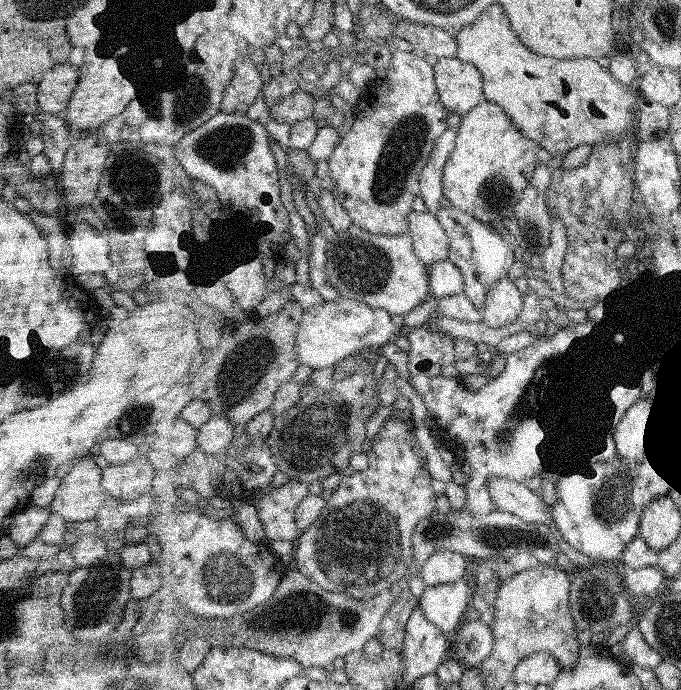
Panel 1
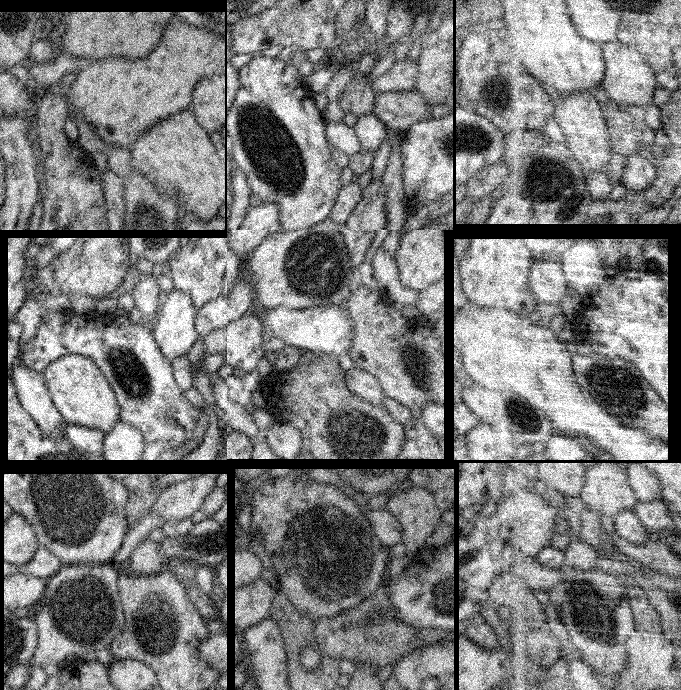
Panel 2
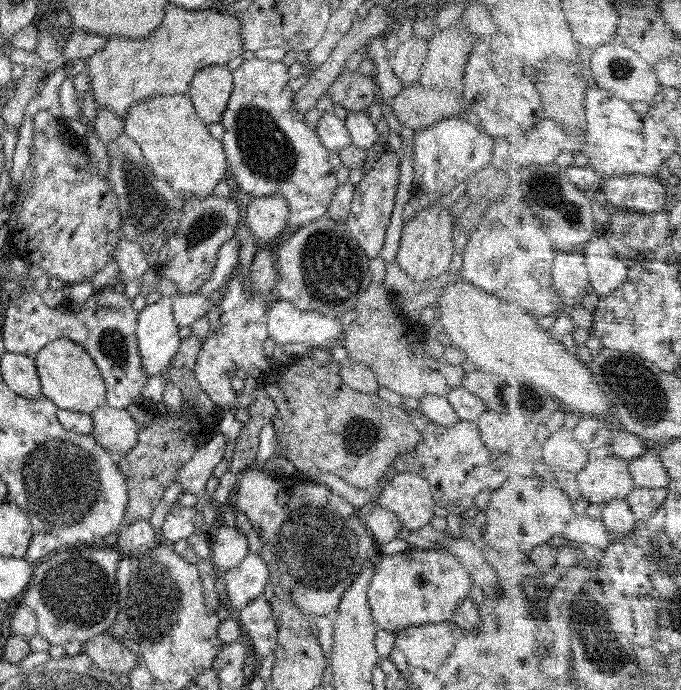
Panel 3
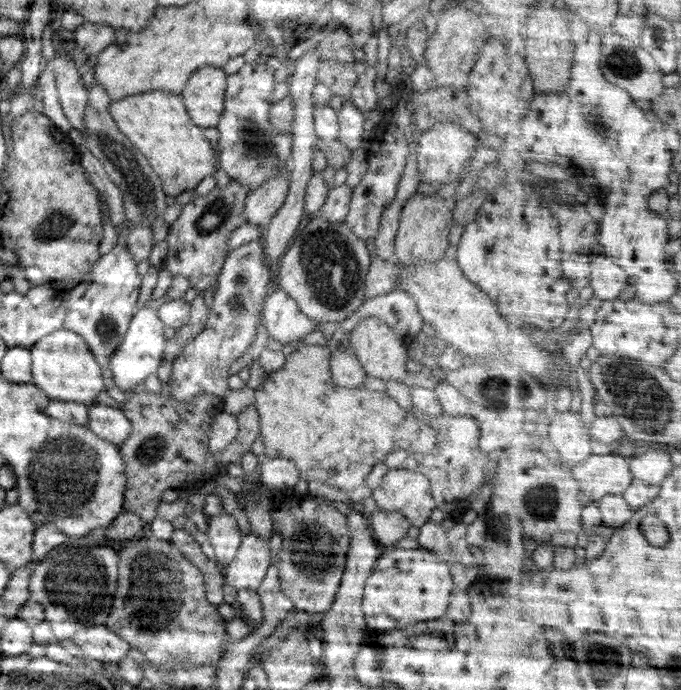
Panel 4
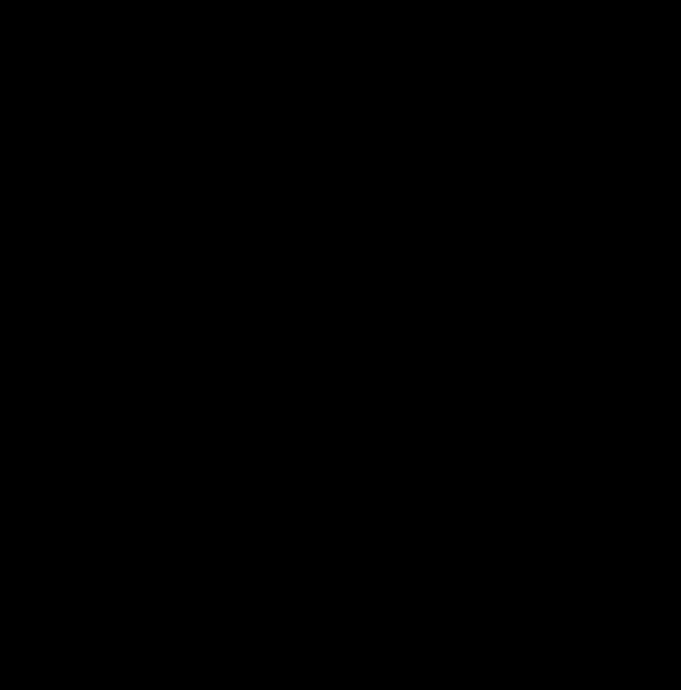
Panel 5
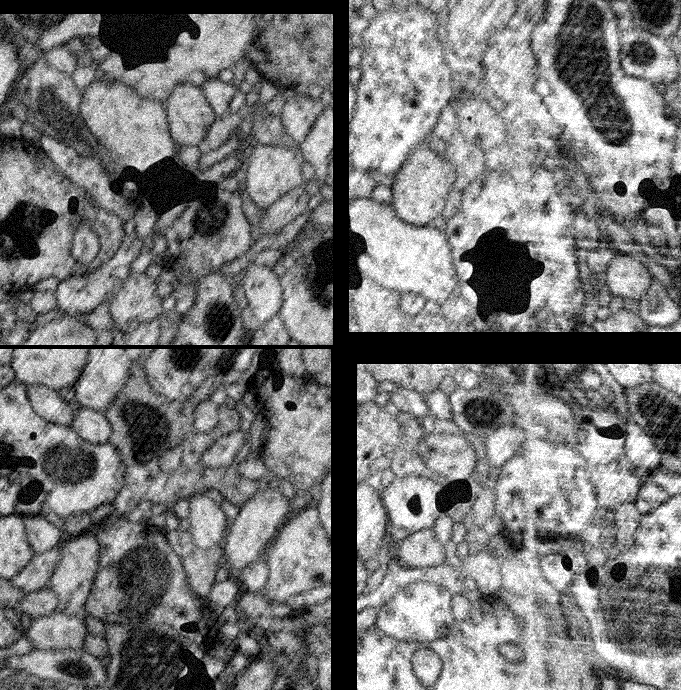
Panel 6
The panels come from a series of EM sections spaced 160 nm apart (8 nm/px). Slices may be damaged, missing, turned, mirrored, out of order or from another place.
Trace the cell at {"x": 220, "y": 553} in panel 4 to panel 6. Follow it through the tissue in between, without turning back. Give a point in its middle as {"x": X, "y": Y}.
{"x": 208, "y": 522}

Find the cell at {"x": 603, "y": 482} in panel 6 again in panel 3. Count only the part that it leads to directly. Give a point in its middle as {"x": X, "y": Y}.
{"x": 602, "y": 481}

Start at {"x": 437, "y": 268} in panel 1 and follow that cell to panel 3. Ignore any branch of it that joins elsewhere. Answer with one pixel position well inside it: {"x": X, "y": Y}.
{"x": 228, "y": 256}

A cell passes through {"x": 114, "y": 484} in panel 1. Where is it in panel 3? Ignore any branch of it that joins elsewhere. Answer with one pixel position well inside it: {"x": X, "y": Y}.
{"x": 565, "y": 453}

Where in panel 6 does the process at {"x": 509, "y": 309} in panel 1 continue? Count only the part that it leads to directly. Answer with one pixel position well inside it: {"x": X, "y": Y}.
{"x": 106, "y": 372}

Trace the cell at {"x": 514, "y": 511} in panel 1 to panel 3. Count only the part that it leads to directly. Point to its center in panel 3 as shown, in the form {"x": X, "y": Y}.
{"x": 194, "y": 475}

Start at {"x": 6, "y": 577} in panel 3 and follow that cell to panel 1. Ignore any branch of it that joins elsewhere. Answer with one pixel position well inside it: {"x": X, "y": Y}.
{"x": 643, "y": 582}

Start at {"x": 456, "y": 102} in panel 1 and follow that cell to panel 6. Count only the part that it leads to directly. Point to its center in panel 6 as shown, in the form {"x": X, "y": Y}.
{"x": 190, "y": 115}

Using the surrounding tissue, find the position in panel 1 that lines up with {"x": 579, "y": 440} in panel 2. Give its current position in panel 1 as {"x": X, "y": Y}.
{"x": 88, "y": 431}

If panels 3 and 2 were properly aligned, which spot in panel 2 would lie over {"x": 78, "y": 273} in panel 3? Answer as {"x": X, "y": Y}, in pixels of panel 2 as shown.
{"x": 86, "y": 281}

